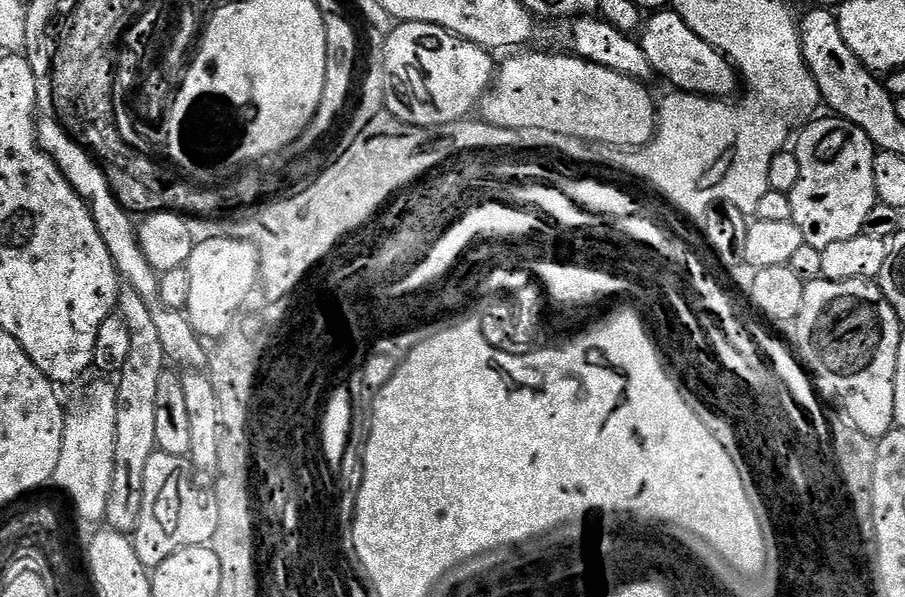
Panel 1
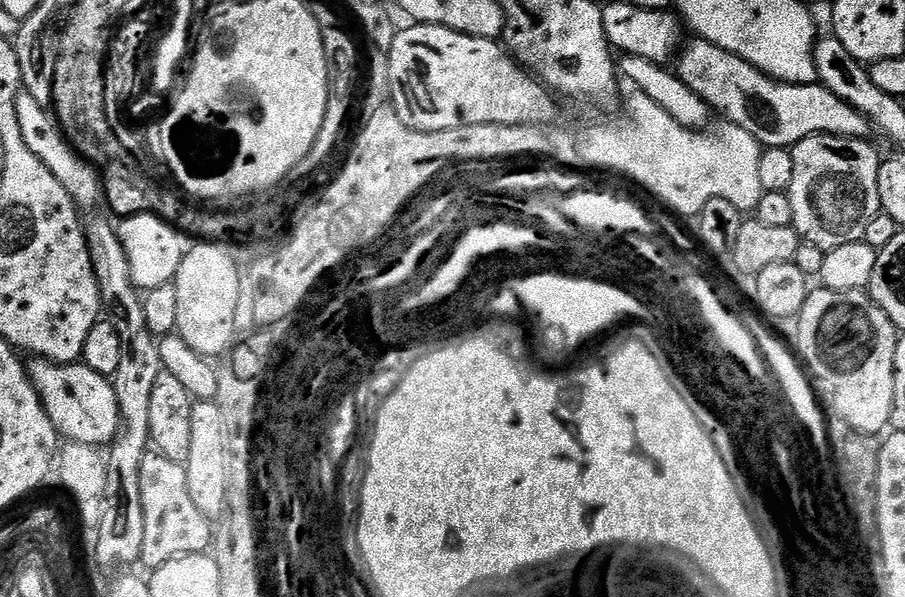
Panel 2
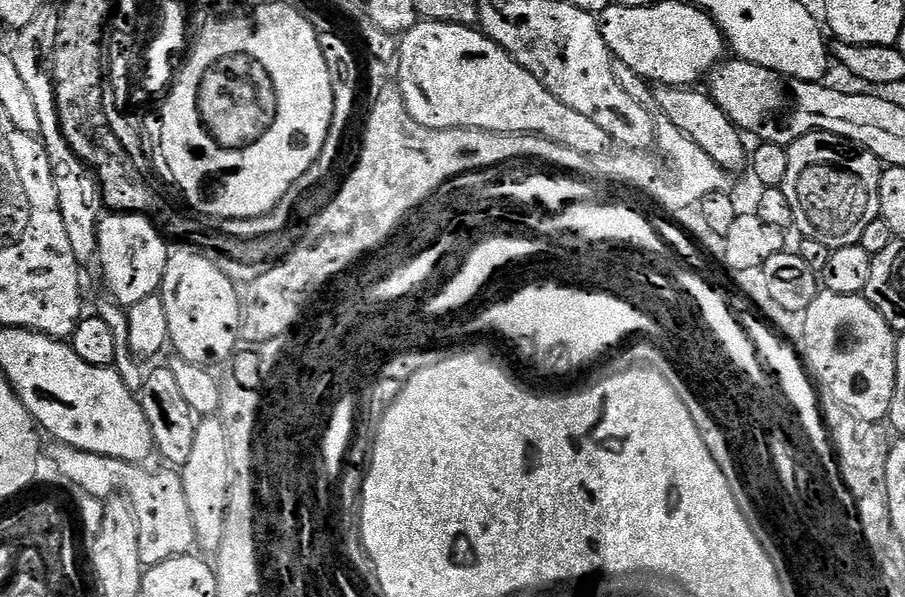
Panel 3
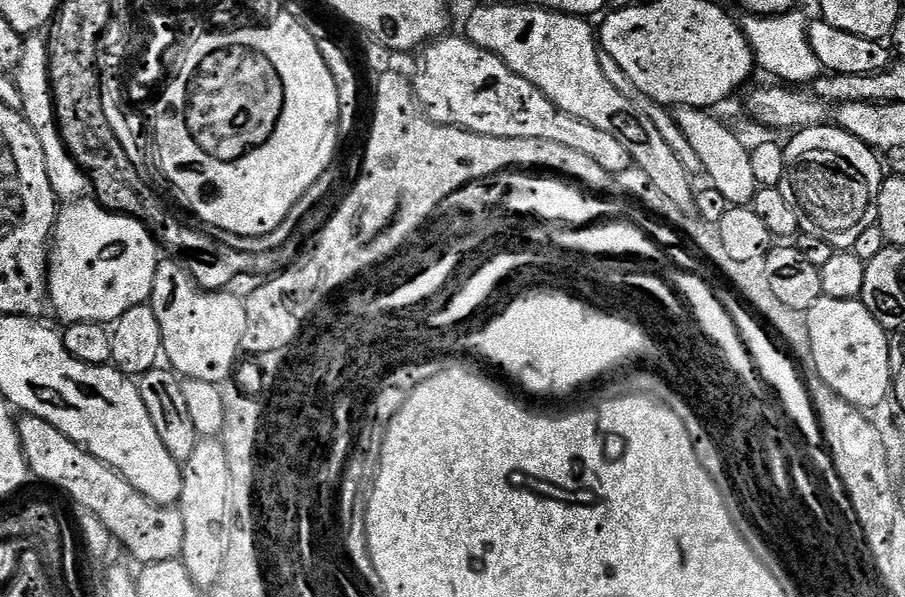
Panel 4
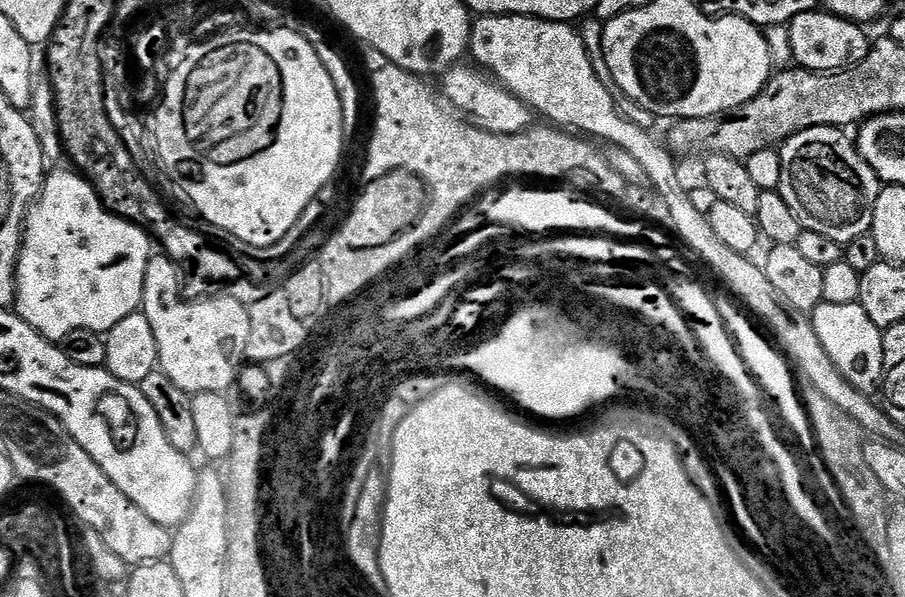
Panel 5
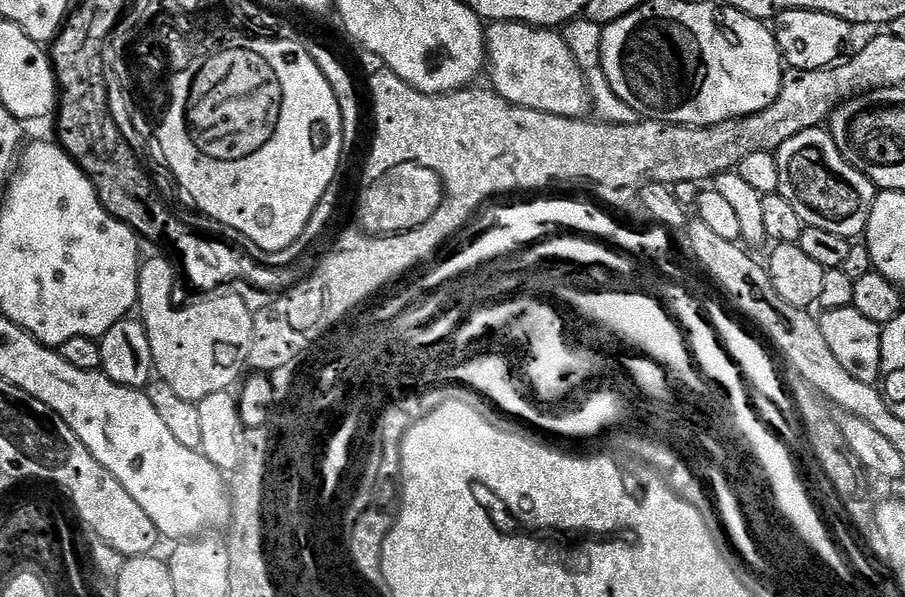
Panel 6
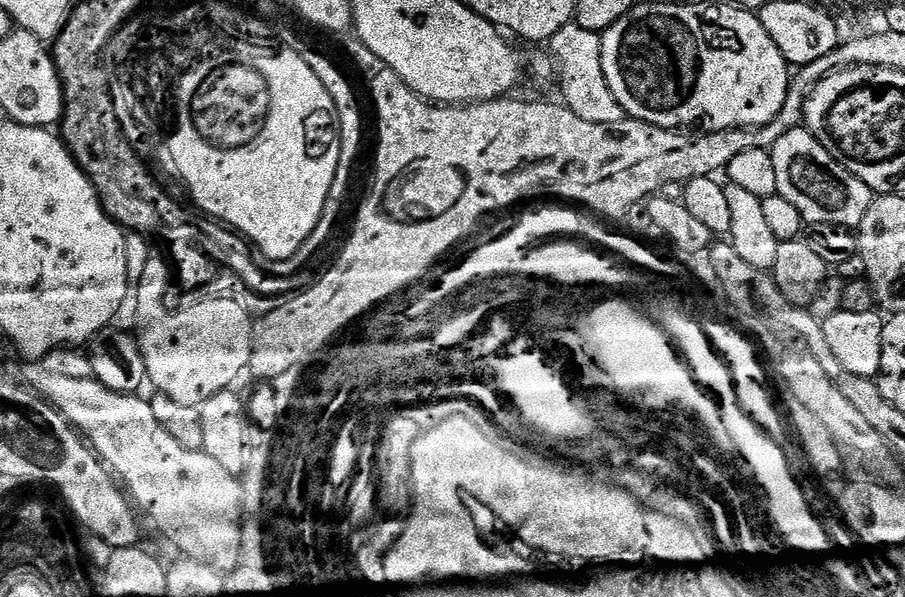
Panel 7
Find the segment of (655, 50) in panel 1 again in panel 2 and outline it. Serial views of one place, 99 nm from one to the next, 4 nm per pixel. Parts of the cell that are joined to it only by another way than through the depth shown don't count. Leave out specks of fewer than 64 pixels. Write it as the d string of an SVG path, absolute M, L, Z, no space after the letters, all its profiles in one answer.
M699 38L693 39L688 49L685 47L679 53L680 68L678 75L682 82L708 103L713 113L721 112L729 125L746 130L764 148L791 149L807 136L823 134L825 136L851 136L853 138L867 137L870 132L868 119L857 108L842 102L829 88L817 82L815 84L782 84L764 75L750 62L714 46L710 42Z

